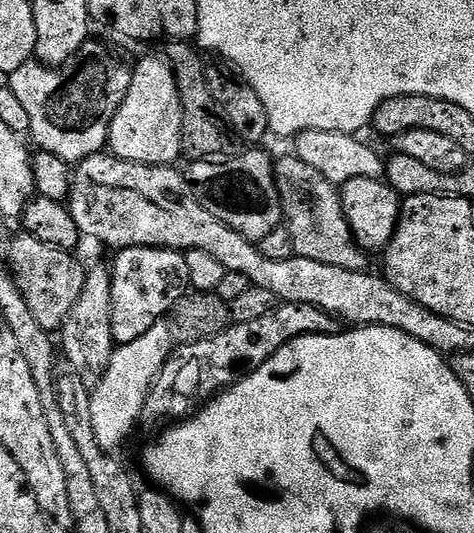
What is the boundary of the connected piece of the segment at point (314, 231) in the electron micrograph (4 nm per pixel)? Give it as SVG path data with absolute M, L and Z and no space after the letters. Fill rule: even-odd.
M289 153L274 162L273 176L279 189L284 226L288 227L295 241L295 255L323 261L323 265L335 265L335 269L364 271L370 266L370 256L355 241L351 225L347 225L340 190L327 181L323 173L311 169L311 165L298 159L296 154Z

